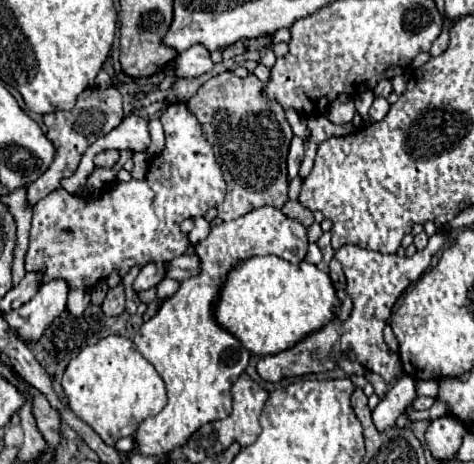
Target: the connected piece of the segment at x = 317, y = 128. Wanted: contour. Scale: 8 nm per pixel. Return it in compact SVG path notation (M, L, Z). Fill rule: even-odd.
M324 115L322 117L310 117L308 127L310 127L312 135L306 141L306 157L304 157L304 161L300 165L300 173L298 173L298 177L302 177L302 179L306 179L308 173L312 171L316 149L322 141L326 141L328 137L334 137L334 135L348 135L354 129L354 125L350 125L350 123L348 125L334 125Z

